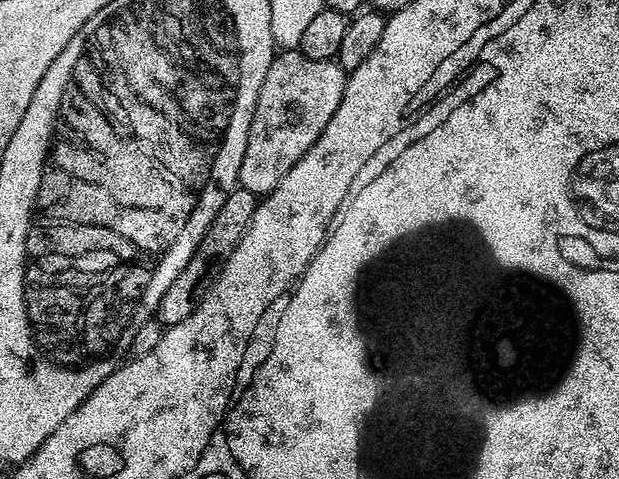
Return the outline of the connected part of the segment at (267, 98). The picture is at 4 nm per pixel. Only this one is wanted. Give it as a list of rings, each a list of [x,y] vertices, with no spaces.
[[[283,49],[276,54],[269,65],[269,73],[265,73],[265,81],[261,85],[259,100],[255,106],[255,116],[251,122],[251,132],[245,145],[245,157],[241,157],[238,186],[244,187],[256,197],[267,195],[293,169],[293,165],[321,137],[325,125],[329,125],[329,117],[337,113],[337,105],[341,105],[348,72],[330,59],[310,59],[298,49]]]

